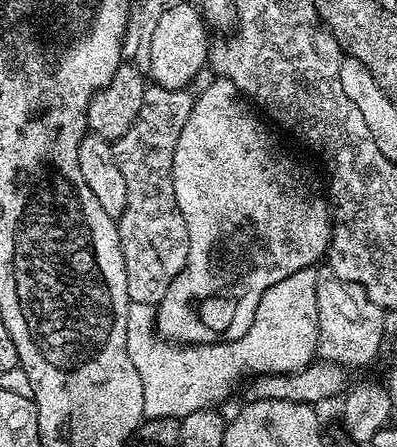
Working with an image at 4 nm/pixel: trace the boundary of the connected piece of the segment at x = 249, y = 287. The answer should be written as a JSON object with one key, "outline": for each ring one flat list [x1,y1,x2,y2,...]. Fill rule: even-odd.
{"outline":[[222,78,212,79,211,85,208,88,202,89,194,97,194,104,192,106,192,112,189,114,189,118,184,122,184,129,181,130,180,137,177,140,176,152,173,154,173,166,171,167,171,177,173,178,173,189,176,191,177,206,181,210,181,214,185,218,185,226,187,227,187,237,189,238,189,258,185,262,185,266,181,270,181,274,177,274,177,278,173,278,173,282,169,282,169,290,165,290,163,299,159,301,157,305,157,311,155,312,155,326,158,335,164,340,172,341,176,344,223,344,226,340,236,340,244,336,249,330,249,326,253,322,253,314,257,314,257,302,261,302,261,294,265,294,269,290,269,286,277,286,277,282,281,282,281,278,289,278,289,274,297,274,297,270,302,268,315,268,316,265,326,257,327,247,331,241,331,210,326,199,323,200,298,176,297,173,291,169,291,164,287,160,282,160,279,157,279,152,275,149,275,144,271,141,271,136,267,133,267,128,258,120,257,117,251,113,252,105,248,103,246,99,241,95,239,87,231,80,225,80]]}

